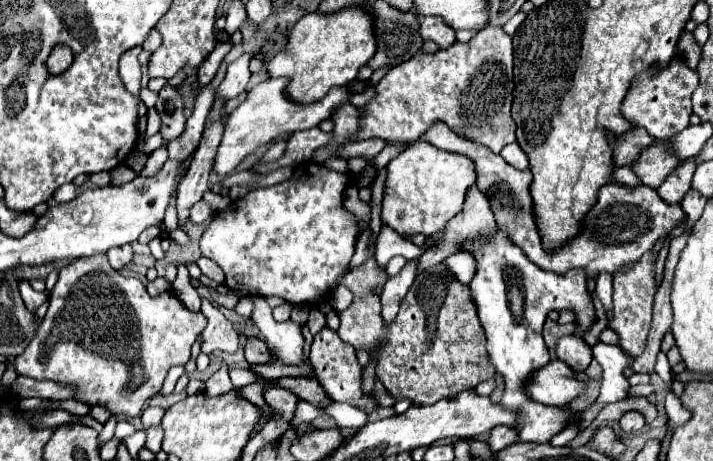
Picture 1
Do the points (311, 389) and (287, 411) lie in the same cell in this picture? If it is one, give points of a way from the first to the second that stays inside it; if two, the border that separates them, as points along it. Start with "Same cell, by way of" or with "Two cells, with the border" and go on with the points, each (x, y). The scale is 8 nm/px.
Two cells, with the border (268, 380), (269, 387), (280, 385), (294, 393), (299, 400)

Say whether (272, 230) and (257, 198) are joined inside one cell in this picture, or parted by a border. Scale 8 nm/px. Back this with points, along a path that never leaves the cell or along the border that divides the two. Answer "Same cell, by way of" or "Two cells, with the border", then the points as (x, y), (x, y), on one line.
Same cell, by way of (270, 228)

